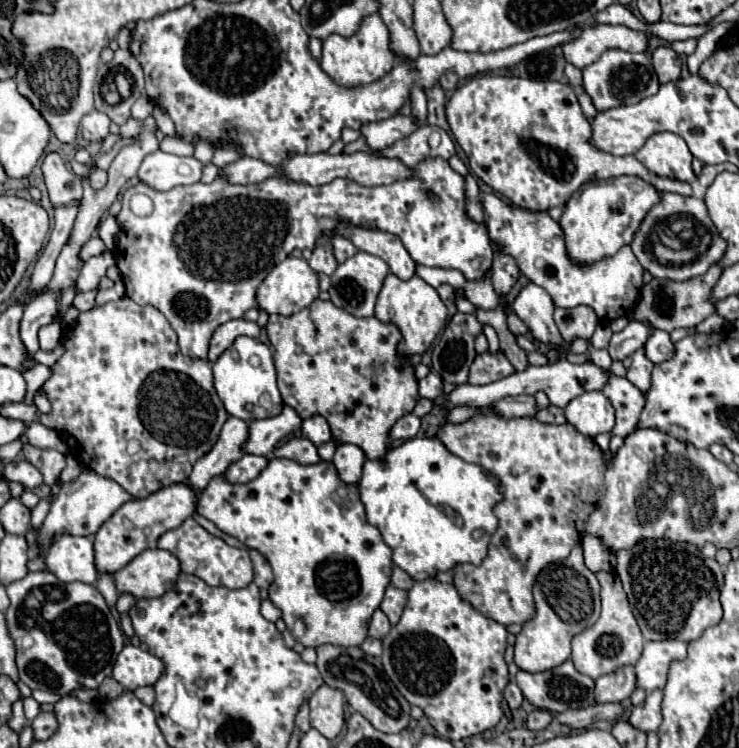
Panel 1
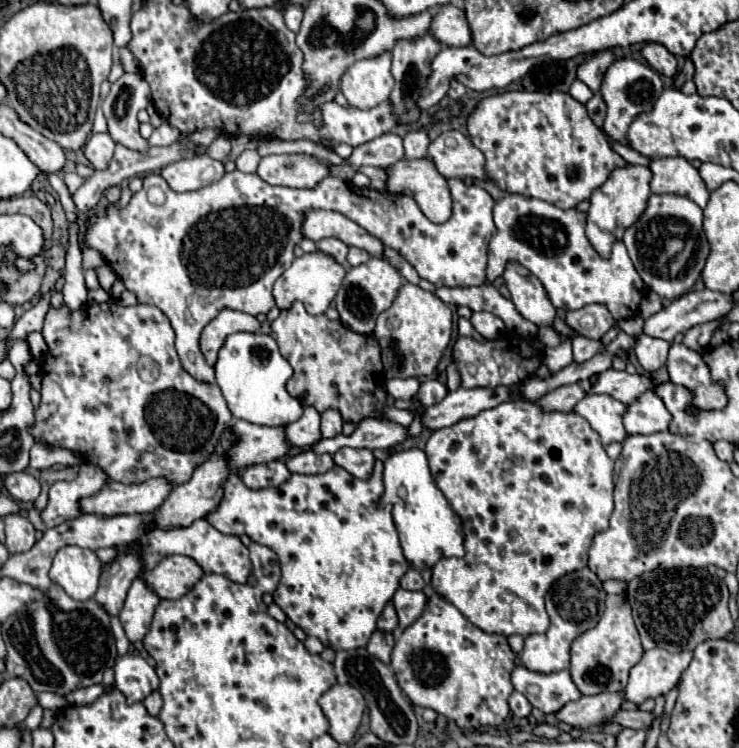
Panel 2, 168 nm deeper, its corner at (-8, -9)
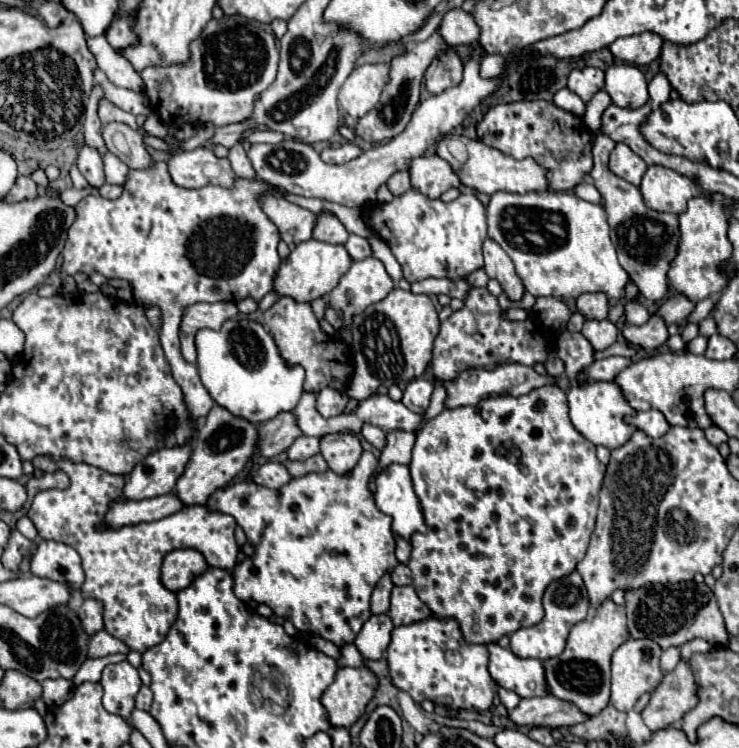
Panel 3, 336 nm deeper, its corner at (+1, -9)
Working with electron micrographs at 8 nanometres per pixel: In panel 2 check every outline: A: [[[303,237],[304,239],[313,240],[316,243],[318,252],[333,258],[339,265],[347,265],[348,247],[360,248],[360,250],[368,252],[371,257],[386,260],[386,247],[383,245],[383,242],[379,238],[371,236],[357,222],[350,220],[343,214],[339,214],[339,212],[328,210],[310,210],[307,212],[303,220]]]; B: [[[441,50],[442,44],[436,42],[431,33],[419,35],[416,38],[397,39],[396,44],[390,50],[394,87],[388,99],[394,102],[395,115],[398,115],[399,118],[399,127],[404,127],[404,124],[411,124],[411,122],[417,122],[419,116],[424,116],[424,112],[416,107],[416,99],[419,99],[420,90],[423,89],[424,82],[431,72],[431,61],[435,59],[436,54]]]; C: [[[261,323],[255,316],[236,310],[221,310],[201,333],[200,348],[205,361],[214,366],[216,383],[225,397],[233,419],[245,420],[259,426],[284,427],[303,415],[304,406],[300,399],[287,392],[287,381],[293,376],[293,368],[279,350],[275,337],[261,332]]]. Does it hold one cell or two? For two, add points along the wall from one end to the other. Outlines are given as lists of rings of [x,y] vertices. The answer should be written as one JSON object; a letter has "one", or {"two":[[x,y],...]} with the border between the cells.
{"A":{"two":[[316,243],[323,237],[336,237],[347,247]]},"B":"one","C":{"two":[[261,333],[246,331],[231,333],[218,350],[214,365]]}}

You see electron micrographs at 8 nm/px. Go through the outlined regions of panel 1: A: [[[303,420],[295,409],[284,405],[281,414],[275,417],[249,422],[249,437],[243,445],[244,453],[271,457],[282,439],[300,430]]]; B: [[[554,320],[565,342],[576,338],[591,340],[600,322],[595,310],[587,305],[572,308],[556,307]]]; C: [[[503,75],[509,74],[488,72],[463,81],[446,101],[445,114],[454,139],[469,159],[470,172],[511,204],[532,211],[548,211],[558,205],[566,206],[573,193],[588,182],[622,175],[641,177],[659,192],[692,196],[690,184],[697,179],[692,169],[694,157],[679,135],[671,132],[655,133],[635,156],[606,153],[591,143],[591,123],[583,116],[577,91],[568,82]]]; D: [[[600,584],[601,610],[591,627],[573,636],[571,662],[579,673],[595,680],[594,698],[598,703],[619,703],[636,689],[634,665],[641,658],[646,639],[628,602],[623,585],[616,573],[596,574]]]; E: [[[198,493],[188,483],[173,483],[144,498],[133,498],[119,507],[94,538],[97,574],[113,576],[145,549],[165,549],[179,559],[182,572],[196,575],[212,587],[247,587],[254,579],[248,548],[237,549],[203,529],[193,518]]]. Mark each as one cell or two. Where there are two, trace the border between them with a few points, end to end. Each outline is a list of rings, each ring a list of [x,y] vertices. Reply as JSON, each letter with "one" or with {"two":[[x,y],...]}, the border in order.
{"A":"one","B":"one","C":{"two":[[633,156],[658,176],[677,178],[689,184]]},"D":{"two":[[633,666],[621,666],[608,674],[602,674],[595,680]]},"E":{"two":[[192,516],[185,518],[176,527],[167,530],[156,541],[157,547]]}}

